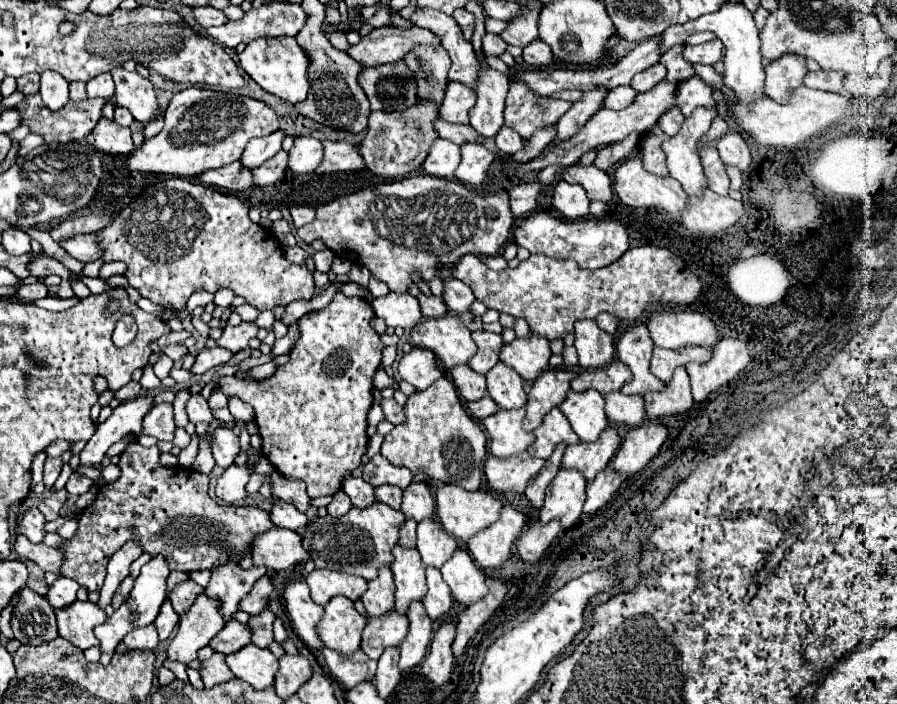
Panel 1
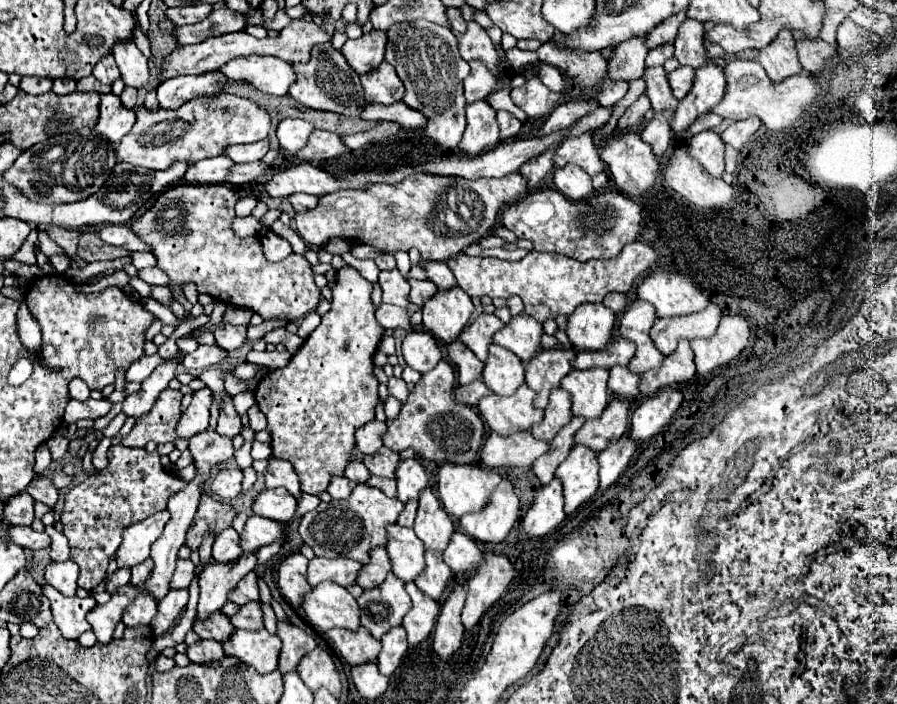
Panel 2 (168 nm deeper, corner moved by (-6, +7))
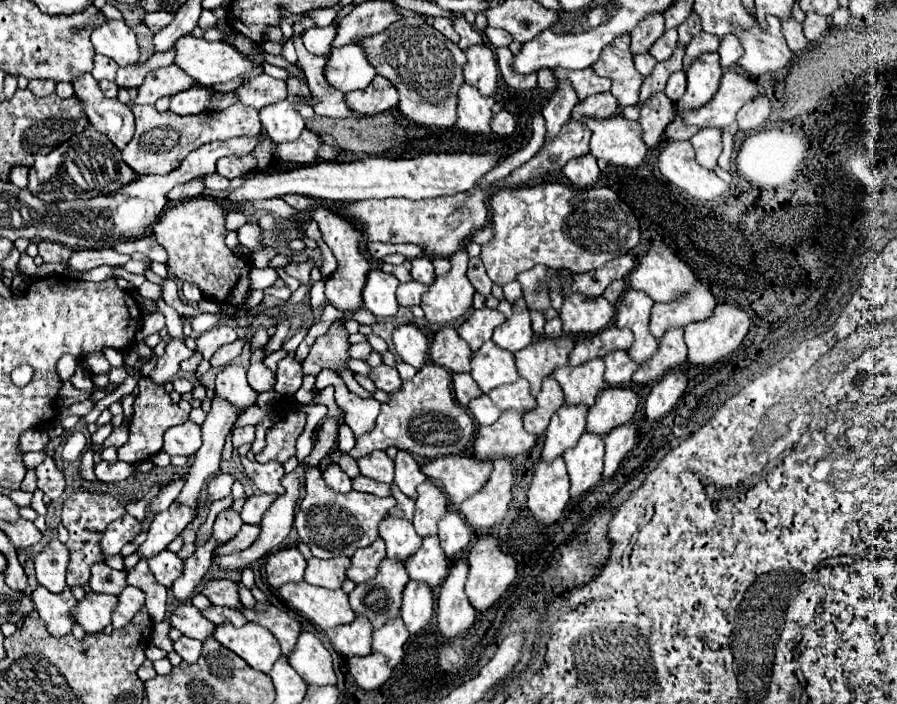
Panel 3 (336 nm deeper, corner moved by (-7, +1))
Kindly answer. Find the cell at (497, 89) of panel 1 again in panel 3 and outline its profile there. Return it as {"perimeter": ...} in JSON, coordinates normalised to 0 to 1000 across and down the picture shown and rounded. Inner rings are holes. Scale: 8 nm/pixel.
{"perimeter":[[[516,23],[509,26],[509,28],[505,28],[505,31],[507,31],[507,43],[509,43],[512,51],[514,51],[514,57],[512,57],[512,68],[514,68],[514,71],[521,71],[521,68],[525,68],[525,65],[538,63],[536,48],[534,48],[525,34],[521,34],[521,28],[518,28]]]}

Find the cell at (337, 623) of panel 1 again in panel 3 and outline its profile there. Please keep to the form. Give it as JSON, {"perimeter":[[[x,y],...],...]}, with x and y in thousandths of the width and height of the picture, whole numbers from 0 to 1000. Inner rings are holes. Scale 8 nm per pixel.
{"perimeter":[[[333,827],[315,830],[315,835],[309,841],[324,866],[358,895],[391,886],[396,881],[396,869],[391,866],[387,844],[382,838],[365,838]]]}

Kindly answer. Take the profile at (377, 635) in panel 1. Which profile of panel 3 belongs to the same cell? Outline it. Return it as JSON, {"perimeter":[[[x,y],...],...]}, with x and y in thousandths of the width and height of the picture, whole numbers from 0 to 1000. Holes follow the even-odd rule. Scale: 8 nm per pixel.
{"perimeter":[[[429,793],[423,804],[420,818],[411,827],[398,830],[398,835],[389,844],[391,864],[396,872],[411,878],[416,892],[425,892],[445,875],[447,841],[454,824],[456,818],[452,813],[452,804]]]}

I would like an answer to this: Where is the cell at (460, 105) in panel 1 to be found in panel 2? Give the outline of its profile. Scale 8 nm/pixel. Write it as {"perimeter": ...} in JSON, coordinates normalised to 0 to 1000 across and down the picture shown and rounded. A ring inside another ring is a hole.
{"perimeter":[[[522,88],[524,91],[524,105],[517,114],[517,134],[520,145],[531,145],[540,142],[553,122],[553,108],[540,88]]]}

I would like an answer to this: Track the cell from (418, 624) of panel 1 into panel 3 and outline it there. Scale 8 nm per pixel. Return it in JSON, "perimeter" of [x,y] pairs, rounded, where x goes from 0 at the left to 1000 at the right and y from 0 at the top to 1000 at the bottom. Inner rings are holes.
{"perimeter":[[[456,824],[449,838],[449,861],[447,861],[447,878],[458,901],[467,901],[478,881],[483,878],[483,844],[476,830],[467,830],[463,824]]]}

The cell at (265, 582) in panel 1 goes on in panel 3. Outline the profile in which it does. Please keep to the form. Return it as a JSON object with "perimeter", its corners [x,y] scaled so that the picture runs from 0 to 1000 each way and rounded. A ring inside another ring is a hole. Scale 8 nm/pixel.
{"perimeter":[[[233,824],[231,832],[224,838],[240,861],[251,861],[251,864],[266,864],[266,830],[260,824]]]}

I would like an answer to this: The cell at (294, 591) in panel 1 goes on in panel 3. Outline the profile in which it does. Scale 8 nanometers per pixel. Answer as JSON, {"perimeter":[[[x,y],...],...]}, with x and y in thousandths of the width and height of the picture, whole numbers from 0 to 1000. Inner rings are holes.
{"perimeter":[[[329,776],[311,781],[298,793],[298,801],[295,801],[298,827],[304,835],[311,835],[320,827],[336,827],[340,804],[342,798]]]}

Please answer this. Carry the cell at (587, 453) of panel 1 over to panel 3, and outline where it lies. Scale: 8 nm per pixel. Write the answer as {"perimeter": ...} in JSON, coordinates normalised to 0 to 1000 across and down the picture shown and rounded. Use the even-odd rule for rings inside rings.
{"perimeter":[[[677,551],[668,560],[663,580],[654,588],[654,614],[674,619],[683,608],[699,602],[710,582],[710,560],[701,551]]]}

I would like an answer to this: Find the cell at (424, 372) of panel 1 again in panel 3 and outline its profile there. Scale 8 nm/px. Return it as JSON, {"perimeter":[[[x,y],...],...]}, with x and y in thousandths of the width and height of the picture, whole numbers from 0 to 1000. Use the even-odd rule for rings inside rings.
{"perimeter":[[[460,460],[445,463],[438,472],[438,489],[449,514],[458,517],[465,526],[474,520],[478,506],[478,486],[476,486],[476,477],[465,463]]]}

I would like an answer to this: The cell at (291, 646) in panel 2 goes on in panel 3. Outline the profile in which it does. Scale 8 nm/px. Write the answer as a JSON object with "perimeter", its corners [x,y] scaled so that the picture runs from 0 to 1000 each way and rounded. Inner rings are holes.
{"perimeter":[[[287,858],[287,866],[282,866],[282,869],[275,866],[275,864],[269,864],[269,869],[278,881],[298,892],[311,909],[313,935],[320,938],[320,932],[327,926],[329,912],[336,901],[336,886],[329,878],[324,878],[322,872],[318,872],[315,866],[311,866],[309,861],[304,861],[304,858]]]}

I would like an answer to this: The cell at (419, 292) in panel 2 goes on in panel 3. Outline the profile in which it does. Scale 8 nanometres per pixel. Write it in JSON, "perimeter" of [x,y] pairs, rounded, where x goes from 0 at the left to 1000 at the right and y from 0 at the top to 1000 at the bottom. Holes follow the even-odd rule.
{"perimeter":[[[467,401],[447,403],[447,406],[445,406],[445,415],[443,415],[445,435],[452,435],[452,438],[467,435],[472,415],[476,415],[476,406],[474,406],[474,403],[467,403]]]}

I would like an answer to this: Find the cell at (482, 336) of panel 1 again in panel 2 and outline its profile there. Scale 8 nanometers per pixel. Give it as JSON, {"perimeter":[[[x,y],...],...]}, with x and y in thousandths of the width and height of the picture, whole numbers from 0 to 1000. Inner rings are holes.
{"perimeter":[[[535,446],[520,469],[515,469],[513,483],[533,506],[533,511],[544,509],[544,491],[548,489],[548,477],[562,463],[557,452],[551,446]]]}

